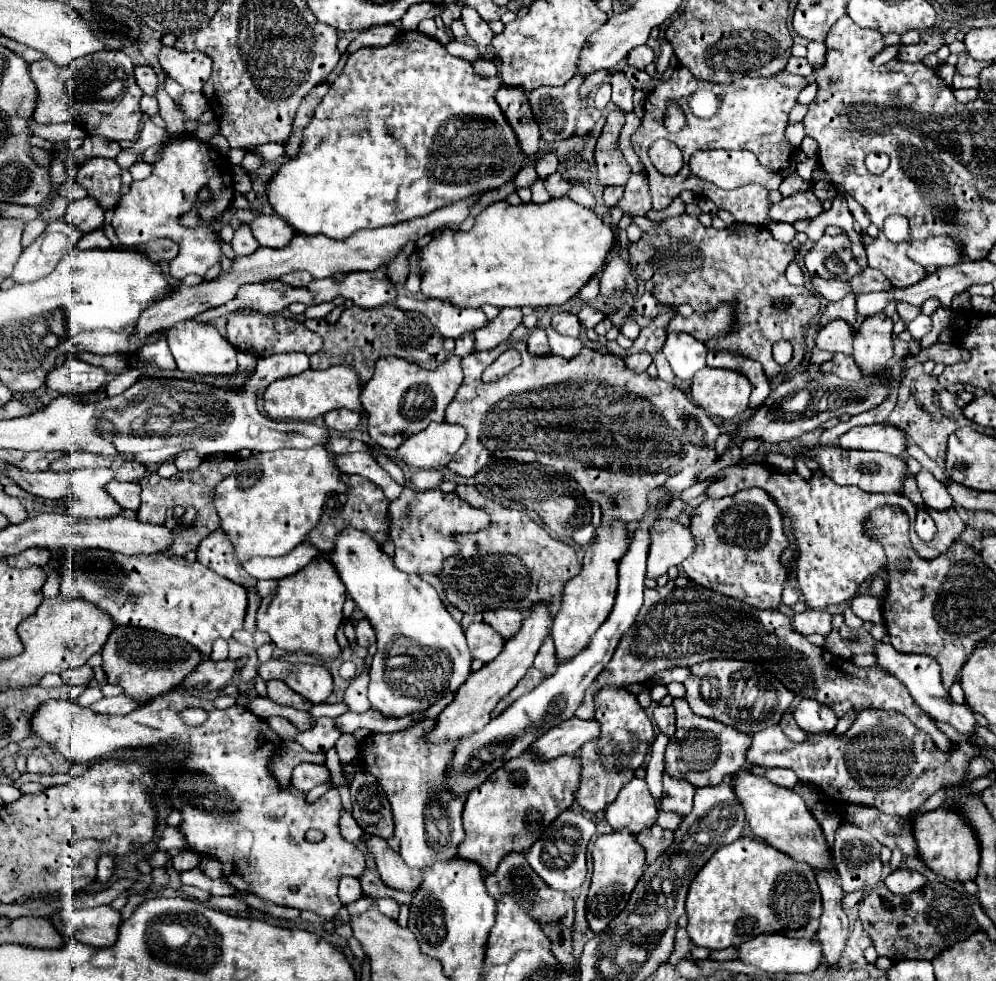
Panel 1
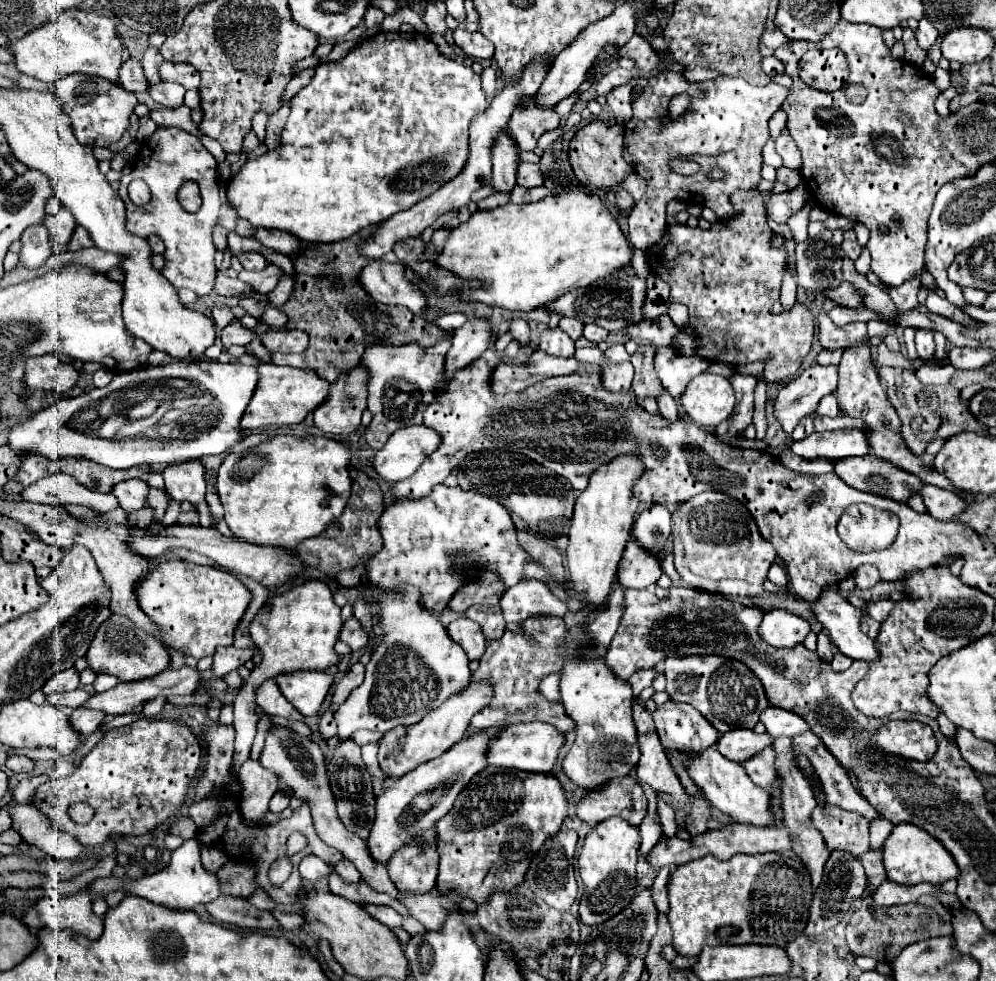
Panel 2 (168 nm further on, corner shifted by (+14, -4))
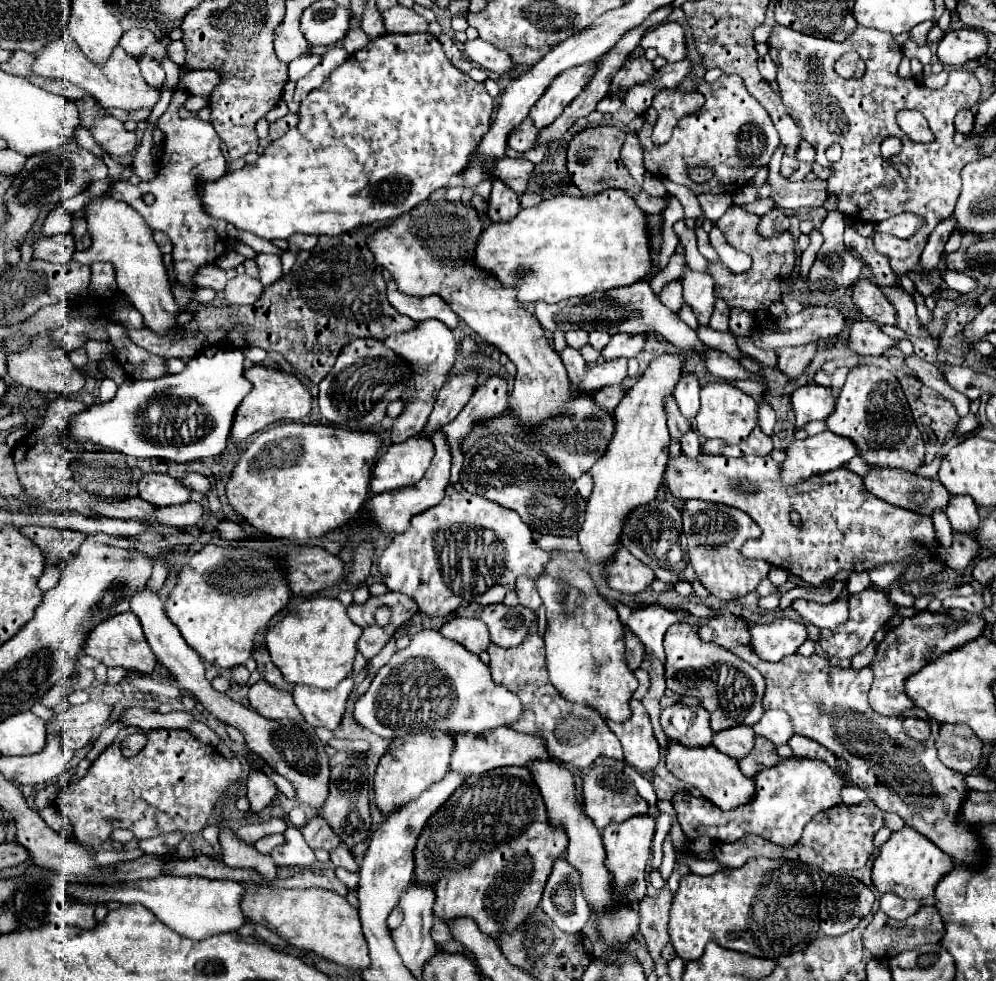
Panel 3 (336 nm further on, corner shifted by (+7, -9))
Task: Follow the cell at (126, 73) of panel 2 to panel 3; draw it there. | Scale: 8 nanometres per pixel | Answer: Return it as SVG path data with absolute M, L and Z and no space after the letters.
M133 28L133 30L129 30L129 32L123 34L123 38L121 38L119 44L121 44L131 56L139 58L141 52L153 42L153 38L155 38L153 32L147 30L147 28Z

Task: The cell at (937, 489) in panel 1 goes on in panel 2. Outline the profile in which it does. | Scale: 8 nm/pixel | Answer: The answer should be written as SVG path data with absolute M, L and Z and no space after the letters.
M924 485L920 495L922 495L922 501L926 503L926 511L934 519L950 521L950 519L956 519L966 509L966 501L962 501L958 495L932 485Z

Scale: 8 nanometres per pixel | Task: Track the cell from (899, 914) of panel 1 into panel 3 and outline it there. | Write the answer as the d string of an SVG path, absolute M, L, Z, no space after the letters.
M927 906L927 908L919 908L917 914L913 914L911 918L899 922L899 920L891 920L889 916L885 916L881 910L873 914L869 926L865 928L865 934L863 934L863 944L867 950L873 952L875 958L879 960L889 960L893 958L895 954L903 952L903 950L911 950L911 948L917 948L917 946L923 946L923 944L937 944L943 936L945 928L943 928L943 922L941 922L941 916L937 914L937 908L935 906Z

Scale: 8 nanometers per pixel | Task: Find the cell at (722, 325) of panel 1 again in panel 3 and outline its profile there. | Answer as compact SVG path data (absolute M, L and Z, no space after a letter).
M617 334L617 336L611 336L611 340L603 348L601 356L603 356L603 360L613 360L613 358L621 358L621 356L633 358L643 348L643 342L645 342L645 334L637 334L637 336Z

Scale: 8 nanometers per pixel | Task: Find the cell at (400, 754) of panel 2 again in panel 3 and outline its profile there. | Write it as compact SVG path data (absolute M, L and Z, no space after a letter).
M423 732L391 742L389 750L381 756L381 762L373 778L375 806L383 816L391 816L405 804L413 802L425 788L441 780L449 770L449 758L453 750L451 734L447 732Z

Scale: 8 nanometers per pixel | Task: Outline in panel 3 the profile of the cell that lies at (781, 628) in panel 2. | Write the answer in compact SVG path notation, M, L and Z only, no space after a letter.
M779 618L771 624L755 624L749 628L753 652L767 662L777 662L783 656L795 654L797 648L807 640L807 630L801 622Z

